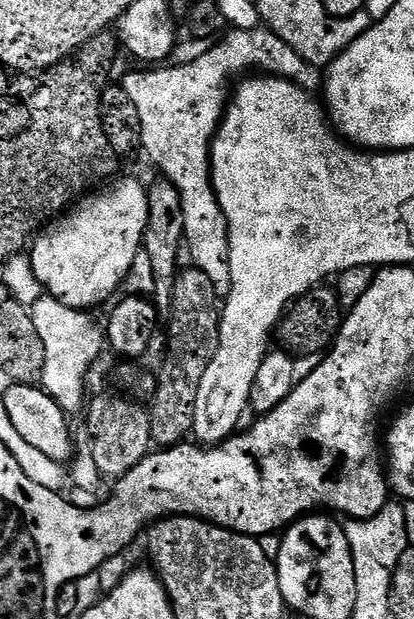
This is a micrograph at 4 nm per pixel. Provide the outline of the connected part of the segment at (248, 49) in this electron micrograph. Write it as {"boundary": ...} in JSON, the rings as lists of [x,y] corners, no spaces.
{"boundary":[[[230,29],[228,33],[222,42],[214,41],[214,46],[194,62],[185,62],[182,66],[141,68],[138,74],[129,74],[123,80],[125,92],[139,112],[144,153],[149,153],[150,160],[165,173],[162,175],[175,184],[179,200],[183,200],[185,246],[193,257],[192,265],[198,266],[211,279],[218,296],[228,294],[231,284],[229,229],[213,191],[209,175],[209,149],[213,147],[213,138],[221,125],[231,83],[246,72],[260,72],[265,76],[286,78],[310,92],[316,91],[319,86],[318,67],[283,44],[274,30]]]}

